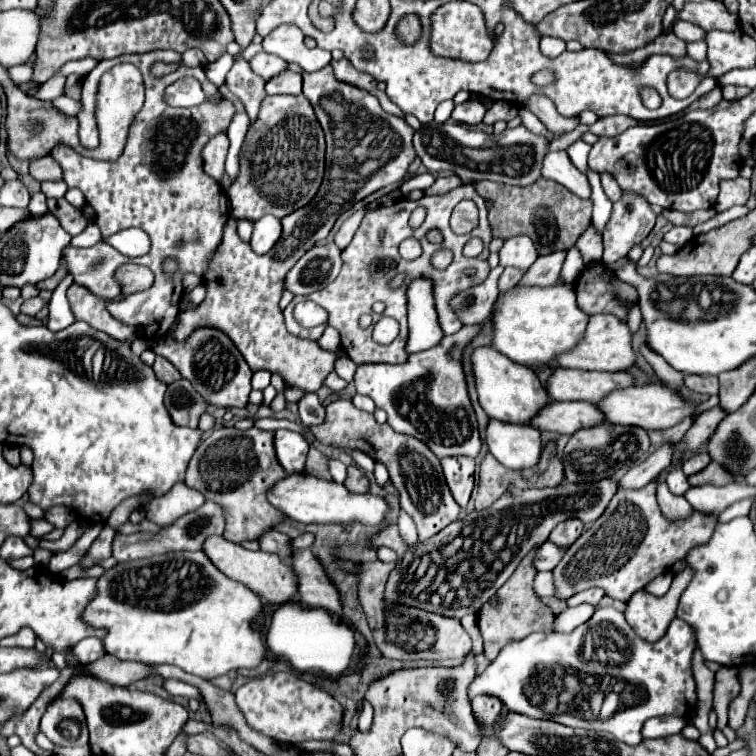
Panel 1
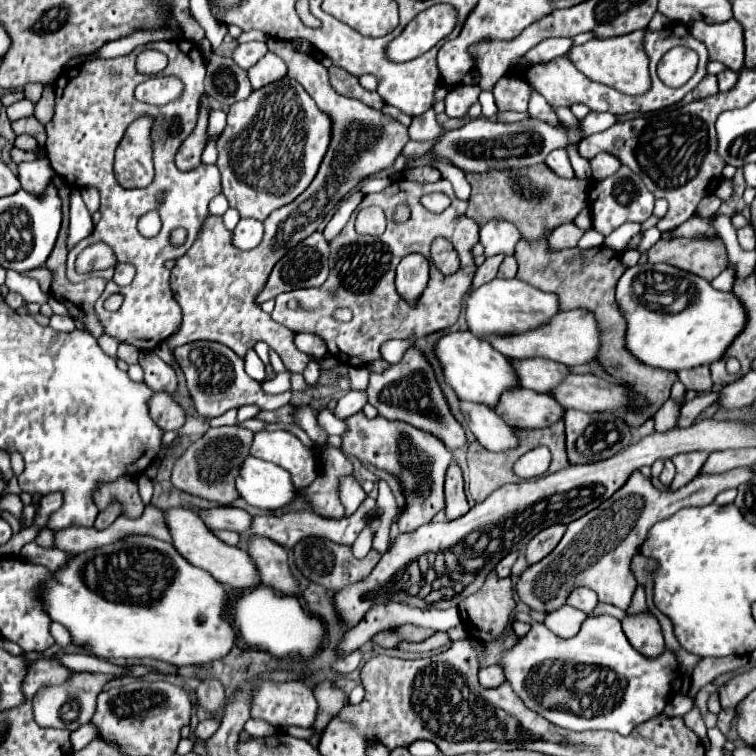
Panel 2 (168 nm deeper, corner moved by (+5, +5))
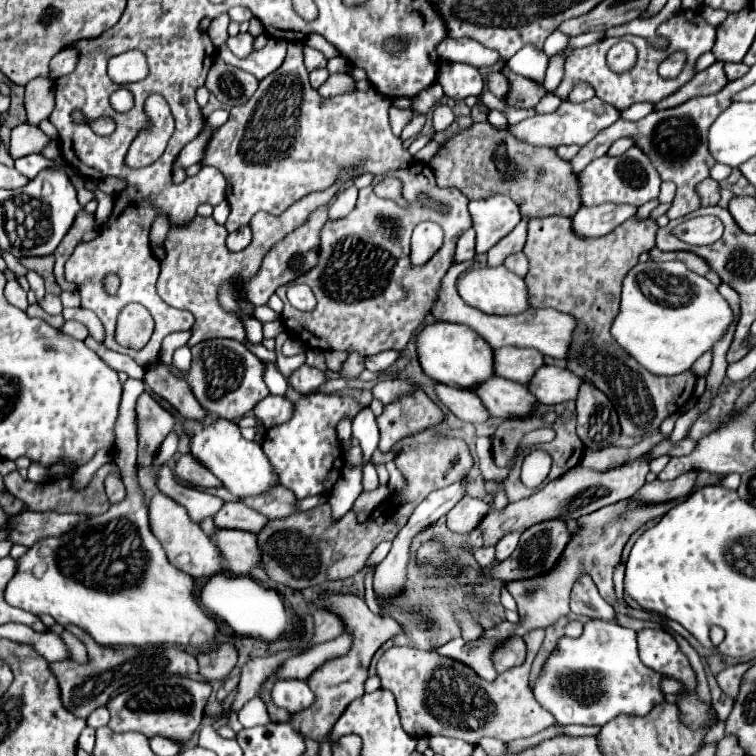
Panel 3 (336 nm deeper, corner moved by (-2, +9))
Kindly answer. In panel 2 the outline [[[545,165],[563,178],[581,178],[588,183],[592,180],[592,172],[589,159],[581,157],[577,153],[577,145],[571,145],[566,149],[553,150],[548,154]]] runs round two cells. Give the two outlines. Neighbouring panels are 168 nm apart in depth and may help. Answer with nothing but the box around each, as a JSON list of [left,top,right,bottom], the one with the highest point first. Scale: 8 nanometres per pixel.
[[566,145,592,183],[545,149,575,178]]

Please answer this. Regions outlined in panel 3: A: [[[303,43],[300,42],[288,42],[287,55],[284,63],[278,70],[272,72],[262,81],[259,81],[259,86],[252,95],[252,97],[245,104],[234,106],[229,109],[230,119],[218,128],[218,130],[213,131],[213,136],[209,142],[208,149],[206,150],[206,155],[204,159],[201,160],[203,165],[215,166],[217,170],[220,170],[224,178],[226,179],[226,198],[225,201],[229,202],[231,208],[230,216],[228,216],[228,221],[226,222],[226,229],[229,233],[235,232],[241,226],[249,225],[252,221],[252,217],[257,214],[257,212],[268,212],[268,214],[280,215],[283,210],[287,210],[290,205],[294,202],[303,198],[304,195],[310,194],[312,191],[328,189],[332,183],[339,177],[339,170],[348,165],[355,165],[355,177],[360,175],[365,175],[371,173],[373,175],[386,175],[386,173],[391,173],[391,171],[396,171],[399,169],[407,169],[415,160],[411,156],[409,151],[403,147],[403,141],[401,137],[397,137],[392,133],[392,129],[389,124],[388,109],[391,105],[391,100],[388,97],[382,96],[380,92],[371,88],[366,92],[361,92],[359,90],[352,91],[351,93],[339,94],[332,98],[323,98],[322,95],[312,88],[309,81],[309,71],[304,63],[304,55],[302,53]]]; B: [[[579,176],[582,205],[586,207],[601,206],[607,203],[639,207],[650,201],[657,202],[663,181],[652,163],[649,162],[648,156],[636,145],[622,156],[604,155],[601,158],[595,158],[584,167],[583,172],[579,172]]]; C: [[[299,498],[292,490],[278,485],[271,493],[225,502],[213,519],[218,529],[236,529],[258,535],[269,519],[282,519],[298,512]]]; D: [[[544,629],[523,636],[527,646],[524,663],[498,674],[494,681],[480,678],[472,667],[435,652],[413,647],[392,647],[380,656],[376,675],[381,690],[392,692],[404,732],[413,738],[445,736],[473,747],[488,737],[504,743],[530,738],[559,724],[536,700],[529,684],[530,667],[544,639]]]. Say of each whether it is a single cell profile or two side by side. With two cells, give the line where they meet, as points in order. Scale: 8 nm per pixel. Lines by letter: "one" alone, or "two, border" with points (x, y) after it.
A: one
B: one
C: two, border (239, 500), (254, 509), (269, 518)
D: one

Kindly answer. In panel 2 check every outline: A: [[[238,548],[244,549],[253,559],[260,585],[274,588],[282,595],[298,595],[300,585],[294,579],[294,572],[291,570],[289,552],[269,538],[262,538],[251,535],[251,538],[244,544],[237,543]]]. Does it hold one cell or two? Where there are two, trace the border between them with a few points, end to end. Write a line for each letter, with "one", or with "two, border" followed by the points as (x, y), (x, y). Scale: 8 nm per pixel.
A: one

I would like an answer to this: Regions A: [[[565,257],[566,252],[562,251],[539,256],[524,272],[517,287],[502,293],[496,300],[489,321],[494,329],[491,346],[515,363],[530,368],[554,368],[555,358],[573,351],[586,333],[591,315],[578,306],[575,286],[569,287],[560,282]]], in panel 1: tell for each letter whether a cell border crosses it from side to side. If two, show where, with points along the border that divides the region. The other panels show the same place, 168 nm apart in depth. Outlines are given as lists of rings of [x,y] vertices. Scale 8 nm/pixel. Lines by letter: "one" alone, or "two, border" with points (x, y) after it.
A: two, border (559, 282), (543, 287), (517, 286)

